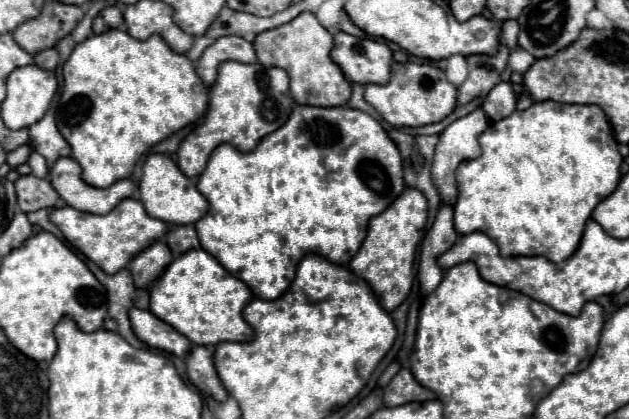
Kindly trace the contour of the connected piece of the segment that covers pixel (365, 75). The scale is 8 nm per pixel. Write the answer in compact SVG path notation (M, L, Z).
M337 33L333 39L331 61L341 67L347 81L361 85L385 85L389 81L393 53L385 43L347 33Z

